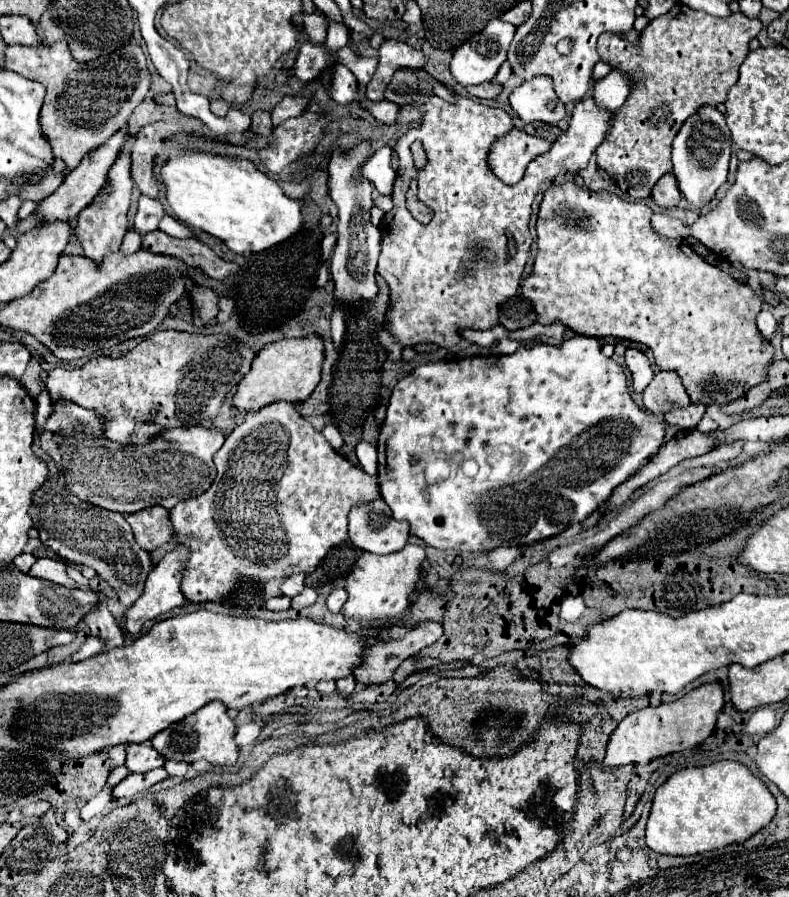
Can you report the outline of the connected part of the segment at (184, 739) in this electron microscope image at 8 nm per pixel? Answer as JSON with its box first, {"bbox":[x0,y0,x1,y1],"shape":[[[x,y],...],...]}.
{"bbox":[152,702,238,766],"shape":[[[208,702],[196,714],[168,726],[152,738],[152,746],[168,760],[206,760],[216,766],[232,766],[238,760],[238,746],[234,742],[234,720],[226,714],[226,706],[222,702]]]}

